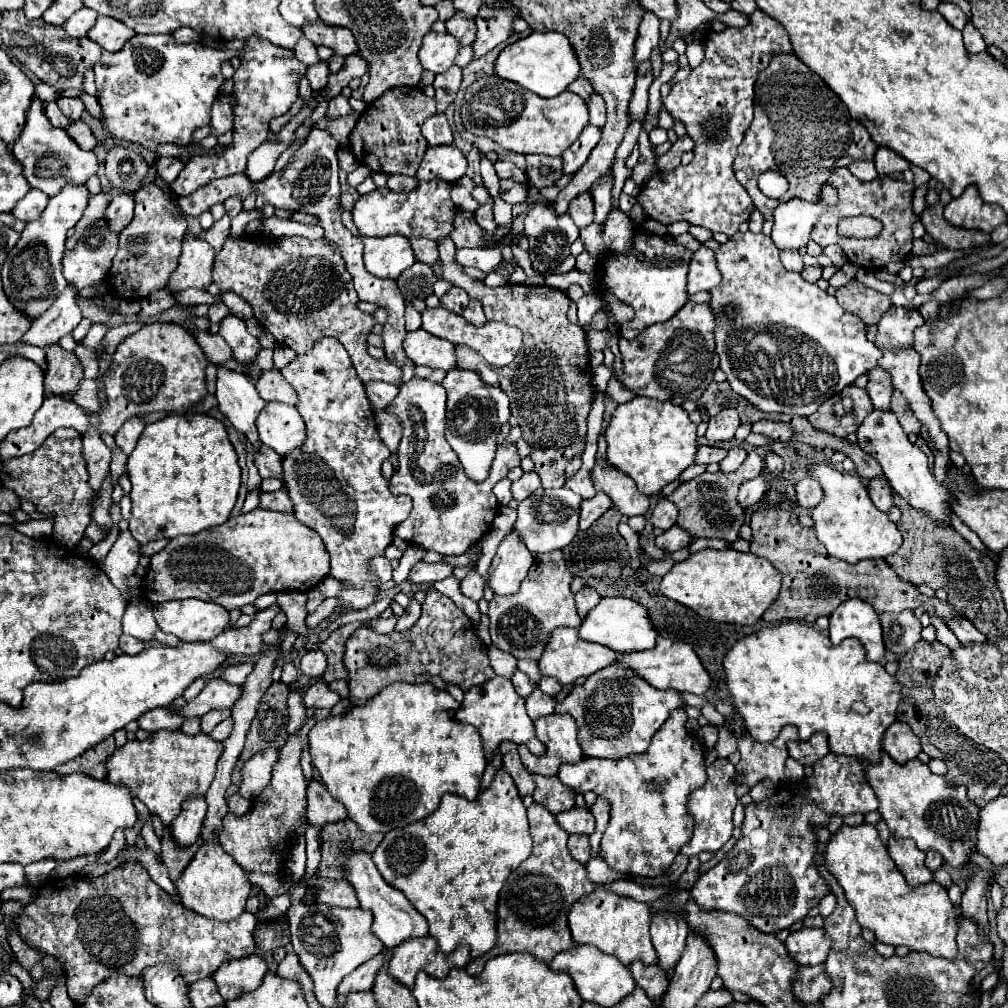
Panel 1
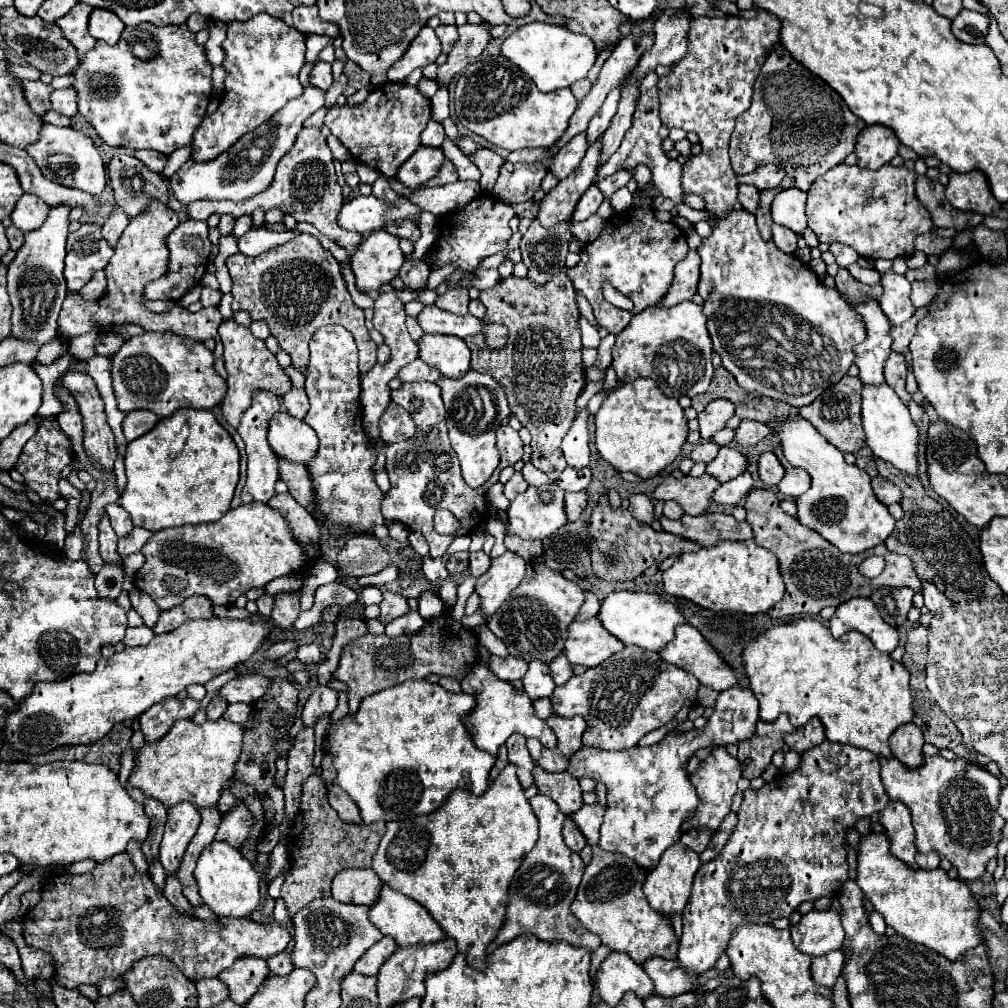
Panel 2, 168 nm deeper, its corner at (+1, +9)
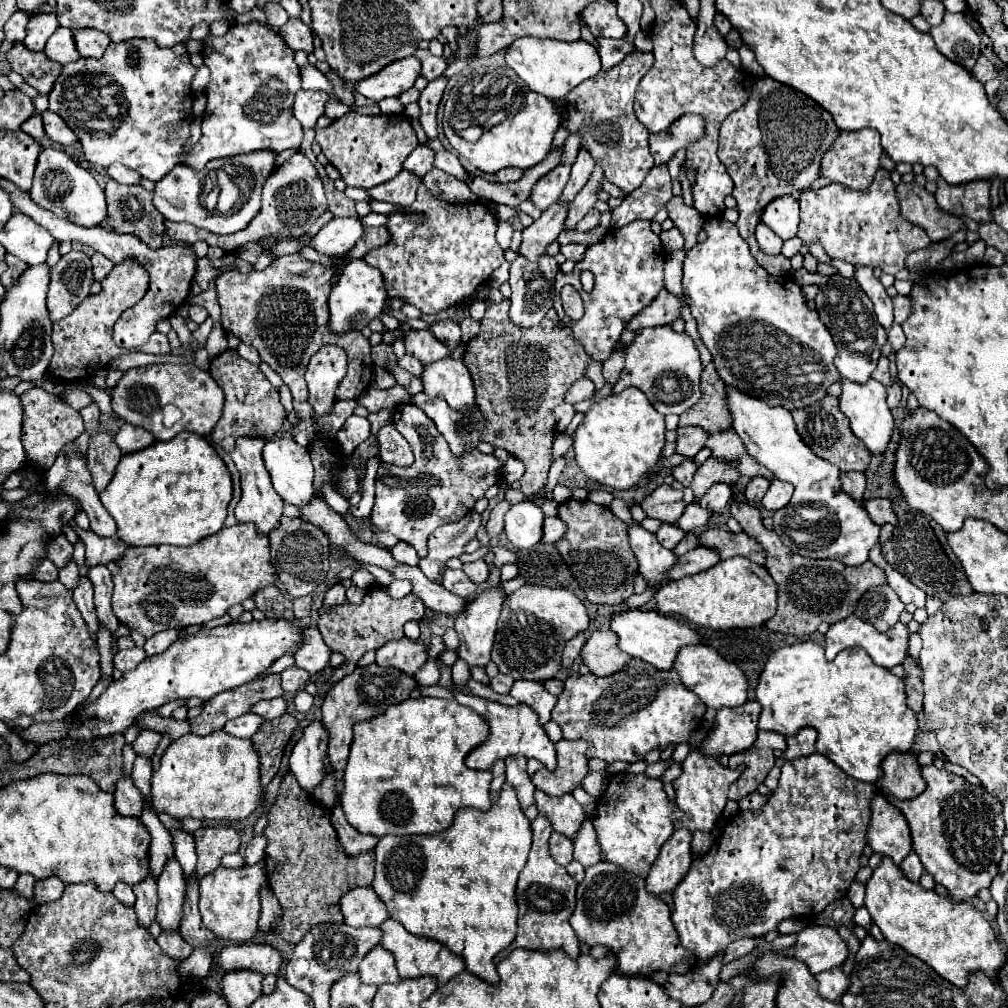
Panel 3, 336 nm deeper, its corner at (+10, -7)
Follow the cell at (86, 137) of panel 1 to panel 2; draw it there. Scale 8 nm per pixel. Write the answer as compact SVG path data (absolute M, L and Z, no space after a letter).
M46 112L46 116L42 116L42 120L54 124L54 126L74 126L74 118L68 118L68 116L62 116L58 112Z

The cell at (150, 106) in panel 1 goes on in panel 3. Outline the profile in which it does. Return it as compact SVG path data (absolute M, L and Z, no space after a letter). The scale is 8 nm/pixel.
M153 40L111 42L99 62L95 58L81 58L61 68L65 76L59 76L49 92L49 110L57 112L77 134L83 154L91 164L105 168L119 162L133 168L139 176L157 182L179 162L177 158L189 138L189 124L193 122L191 80L195 70L197 68L189 62L185 44L159 48Z

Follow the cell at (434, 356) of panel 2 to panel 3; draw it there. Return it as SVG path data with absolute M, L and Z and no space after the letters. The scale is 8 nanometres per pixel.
M447 356L437 364L429 364L425 366L425 376L421 380L427 396L443 398L453 410L463 412L471 406L477 408L473 380L463 360Z

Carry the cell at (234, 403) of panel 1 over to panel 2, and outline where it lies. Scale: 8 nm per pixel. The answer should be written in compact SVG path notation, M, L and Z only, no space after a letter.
M258 391L253 395L250 408L242 414L242 420L240 420L240 426L238 426L238 432L246 444L246 454L248 454L248 478L246 478L246 486L242 490L241 500L242 502L262 502L268 503L270 496L274 494L274 482L278 480L278 460L276 460L276 454L274 450L270 448L268 440L266 440L266 428L268 428L268 422L270 418L280 410L279 397L268 391Z

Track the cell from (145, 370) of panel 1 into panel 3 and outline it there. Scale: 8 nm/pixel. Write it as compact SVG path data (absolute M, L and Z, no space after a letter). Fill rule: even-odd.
M151 364L143 368L131 368L125 372L117 388L113 388L111 406L121 420L133 426L145 428L157 438L157 441L167 441L175 438L179 432L195 432L195 434L207 436L221 418L223 400L225 400L223 390L209 376L209 372L197 366L187 366L187 364L181 364L181 366ZM165 404L175 404L183 412L183 418L171 430L167 430L161 424L161 406Z

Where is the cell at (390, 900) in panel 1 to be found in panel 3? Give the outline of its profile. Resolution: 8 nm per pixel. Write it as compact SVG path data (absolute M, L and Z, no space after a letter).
M389 918L385 924L381 924L379 928L381 928L381 932L383 932L381 944L383 944L389 952L393 952L401 980L421 978L421 976L433 976L433 978L437 978L437 984L443 986L443 984L447 984L453 976L457 976L457 974L461 974L461 972L465 970L465 962L463 962L459 956L453 956L453 952L449 952L443 944L437 944L435 940L425 940L425 938L413 936L413 934L409 934L405 928L401 928L401 924L397 924L397 922L391 920L391 918Z

